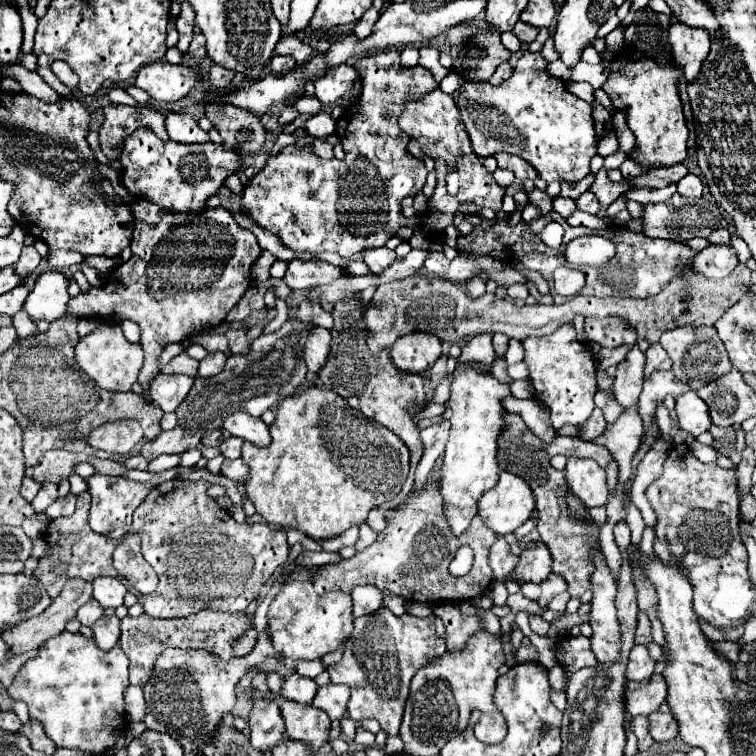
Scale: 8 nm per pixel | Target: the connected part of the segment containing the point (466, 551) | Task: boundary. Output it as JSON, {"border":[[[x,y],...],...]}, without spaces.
{"border":[[[461,547],[457,551],[457,555],[455,555],[455,559],[451,561],[449,571],[459,577],[459,575],[465,575],[471,569],[471,565],[473,565],[473,551],[471,551],[471,547]]]}

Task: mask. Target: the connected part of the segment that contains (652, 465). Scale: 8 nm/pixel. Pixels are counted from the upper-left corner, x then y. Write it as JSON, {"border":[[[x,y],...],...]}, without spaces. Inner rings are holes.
{"border":[[[657,439],[657,443],[647,451],[643,461],[639,463],[637,477],[635,477],[633,487],[631,487],[631,501],[641,511],[643,519],[649,527],[655,525],[657,517],[655,517],[655,511],[649,505],[647,497],[645,497],[645,489],[651,481],[655,481],[663,473],[663,463],[665,463],[665,457],[667,457],[669,449],[671,449],[671,443],[667,443],[665,439]]]}

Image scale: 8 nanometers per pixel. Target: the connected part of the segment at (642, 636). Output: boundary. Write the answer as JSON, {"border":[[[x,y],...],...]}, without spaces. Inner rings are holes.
{"border":[[[639,611],[637,615],[637,633],[635,633],[635,643],[649,645],[651,643],[651,621],[645,617],[645,613]]]}

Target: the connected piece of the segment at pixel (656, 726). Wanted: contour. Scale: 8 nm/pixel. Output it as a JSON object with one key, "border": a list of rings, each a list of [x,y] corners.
{"border":[[[663,703],[659,707],[659,711],[651,713],[649,723],[651,723],[649,731],[651,731],[651,737],[655,741],[671,741],[679,735],[677,733],[677,719],[673,717],[673,713],[669,709],[669,703]]]}

